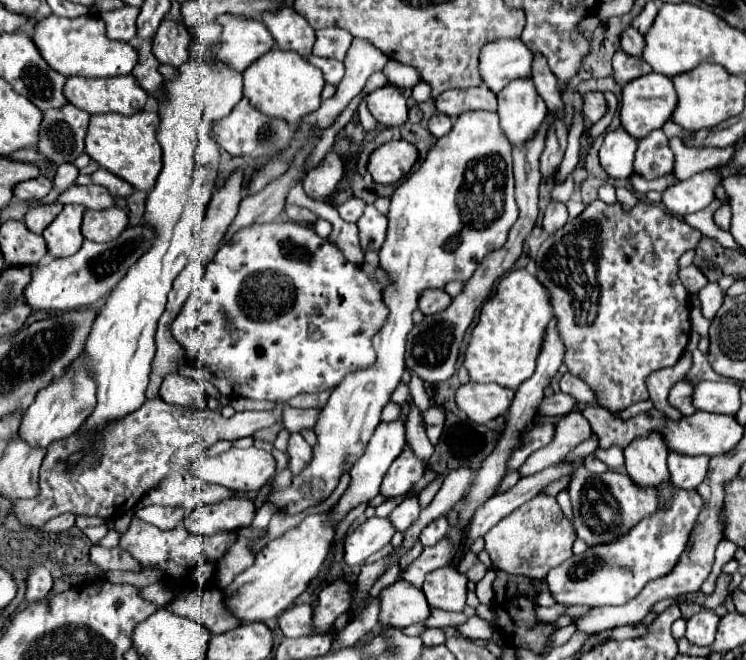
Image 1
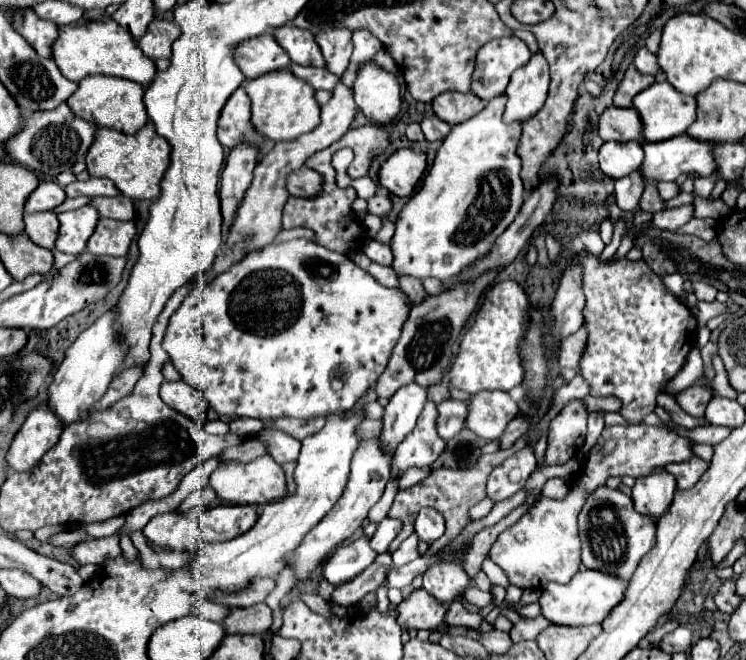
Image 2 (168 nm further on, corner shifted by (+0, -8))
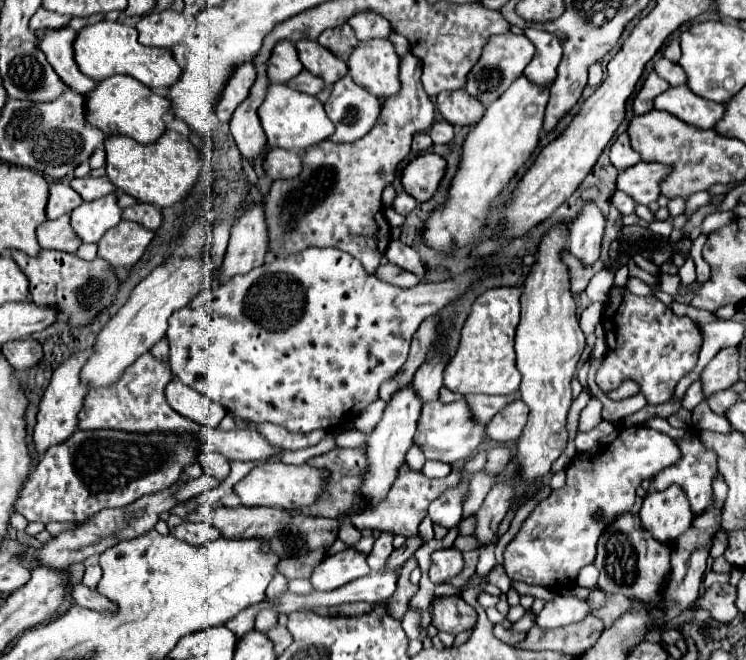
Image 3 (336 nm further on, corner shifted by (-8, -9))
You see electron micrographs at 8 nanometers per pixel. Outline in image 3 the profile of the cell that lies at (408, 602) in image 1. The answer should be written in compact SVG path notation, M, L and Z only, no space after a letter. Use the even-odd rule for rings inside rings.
M459 595L453 597L439 597L435 601L435 611L433 611L433 625L439 631L459 635L461 631L469 631L475 627L477 621L477 611L465 603Z

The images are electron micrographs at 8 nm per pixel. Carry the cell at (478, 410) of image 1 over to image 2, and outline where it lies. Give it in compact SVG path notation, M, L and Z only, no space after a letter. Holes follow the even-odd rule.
M499 390L475 394L469 400L467 408L469 412L465 426L477 436L483 436L485 440L499 438L509 420L513 420L517 414L517 404L511 400L507 392Z

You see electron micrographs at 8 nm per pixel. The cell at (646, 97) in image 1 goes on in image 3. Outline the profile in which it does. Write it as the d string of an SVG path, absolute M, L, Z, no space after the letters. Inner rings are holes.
M671 87L669 93L661 93L655 99L655 109L669 111L689 125L697 125L701 129L711 129L725 115L725 105L707 101L691 93L689 87Z

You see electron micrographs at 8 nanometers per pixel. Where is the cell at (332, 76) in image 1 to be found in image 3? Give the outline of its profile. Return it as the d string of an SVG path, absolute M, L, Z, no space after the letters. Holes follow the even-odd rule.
M303 69L299 75L295 75L287 85L289 85L291 89L297 89L297 91L307 93L307 95L317 95L317 93L325 87L323 81L319 81L319 77L307 73L305 69Z

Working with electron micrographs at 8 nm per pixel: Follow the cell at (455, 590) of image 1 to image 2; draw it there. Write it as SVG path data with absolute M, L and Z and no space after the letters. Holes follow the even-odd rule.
M439 564L439 568L429 568L423 576L423 588L437 598L441 604L451 604L469 586L469 576L457 564Z

